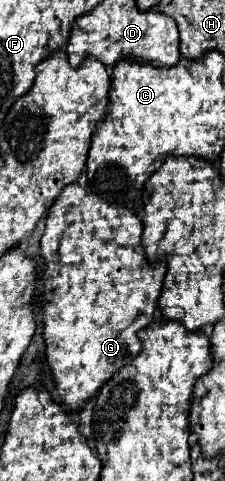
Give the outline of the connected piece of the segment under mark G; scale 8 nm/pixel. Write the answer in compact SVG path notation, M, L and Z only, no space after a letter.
M77 182L63 188L63 192L59 194L59 200L55 200L55 204L51 206L51 212L47 212L45 234L41 238L41 258L47 262L47 270L43 272L43 294L39 296L39 304L43 308L43 324L45 324L43 338L45 338L45 344L47 344L47 362L49 362L49 368L53 372L53 376L55 376L57 394L59 394L61 402L67 406L67 410L71 410L71 412L79 410L91 396L97 394L97 390L105 384L105 380L109 380L117 370L121 370L125 364L129 364L139 354L141 342L137 338L137 332L141 328L149 326L153 316L155 316L157 298L161 296L163 276L165 276L167 266L165 264L149 264L149 260L145 256L145 250L141 246L141 234L143 234L143 222L137 218L135 212L131 212L123 204L107 204L103 198L99 198L89 188L77 186Z

